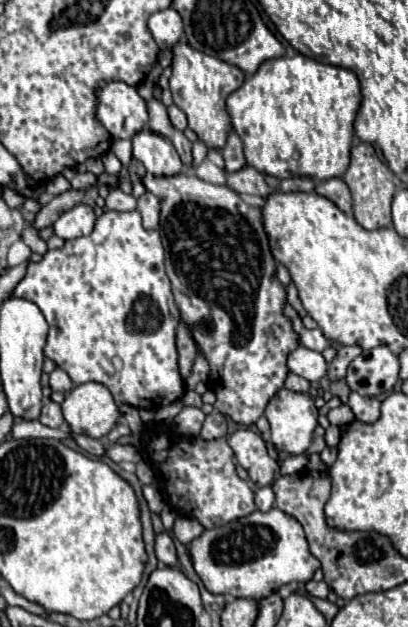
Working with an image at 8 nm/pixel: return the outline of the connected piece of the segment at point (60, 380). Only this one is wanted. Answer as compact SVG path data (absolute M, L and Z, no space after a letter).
M55 369L51 375L49 375L49 383L51 383L51 391L61 391L61 393L69 393L73 389L73 383L69 379L69 375L63 371L63 369Z

